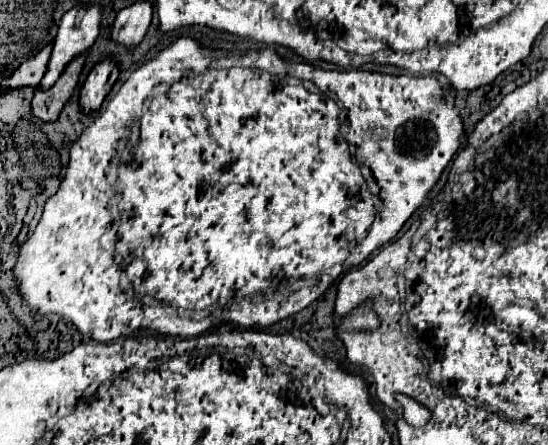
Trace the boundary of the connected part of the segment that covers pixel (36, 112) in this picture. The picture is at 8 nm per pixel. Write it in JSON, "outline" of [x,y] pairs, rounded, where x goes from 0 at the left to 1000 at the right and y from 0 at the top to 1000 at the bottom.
{"outline":[[[157,121],[131,135],[120,148],[120,157],[113,162],[109,180],[95,198],[62,207],[62,220],[58,220],[58,234],[55,234],[58,261],[66,261],[77,274],[99,274],[109,261],[117,234],[128,225],[128,216],[131,216],[131,207],[142,189],[142,171],[150,162],[153,130],[157,130]]]}

